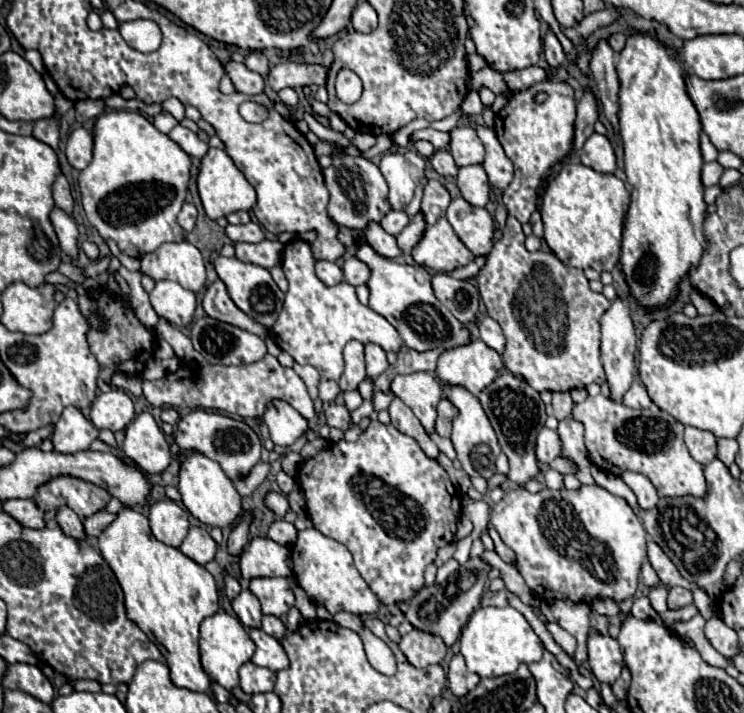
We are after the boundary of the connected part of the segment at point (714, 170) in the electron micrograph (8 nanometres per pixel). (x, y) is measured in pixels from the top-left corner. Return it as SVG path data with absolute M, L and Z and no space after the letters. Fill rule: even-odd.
M718 162L704 164L704 166L702 166L702 184L704 184L704 188L716 186L718 180L720 180L720 174L722 174L722 172L724 172L724 168L722 168Z

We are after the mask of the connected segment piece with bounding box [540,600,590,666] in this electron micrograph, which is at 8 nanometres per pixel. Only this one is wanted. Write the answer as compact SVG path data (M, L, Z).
M552 600L540 604L542 614L548 622L560 624L568 634L576 638L576 666L586 662L586 638L590 632L590 606L586 602L568 602L568 600Z

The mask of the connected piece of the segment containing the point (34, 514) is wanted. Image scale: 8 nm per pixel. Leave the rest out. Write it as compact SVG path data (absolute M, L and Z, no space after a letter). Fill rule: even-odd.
M4 500L2 510L26 528L44 528L42 514L32 500Z

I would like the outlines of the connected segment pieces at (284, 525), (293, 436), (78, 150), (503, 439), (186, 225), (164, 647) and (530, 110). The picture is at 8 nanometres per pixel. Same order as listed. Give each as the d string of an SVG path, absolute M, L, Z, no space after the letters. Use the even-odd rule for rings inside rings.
M276 520L276 522L270 524L266 538L274 540L274 542L280 544L280 546L292 548L294 542L296 542L296 534L298 534L298 530L294 528L294 524L290 524L290 522L286 522L286 520Z
M272 400L262 420L270 430L272 442L278 446L294 444L308 430L308 420L296 408L282 400Z
M78 128L70 134L66 144L66 158L72 168L84 170L92 160L92 136L90 130Z
M504 372L478 394L478 400L498 436L502 452L508 456L508 464L510 464L508 478L516 484L526 484L530 478L538 474L538 460L534 454L534 444L536 444L536 434L540 432L540 428L544 428L544 422L546 422L544 402L540 394L532 390L532 386L524 382L524 378Z
M184 204L182 206L182 210L178 214L178 224L180 224L180 228L184 232L190 232L194 228L194 224L196 224L196 208L194 208L194 204Z
M124 508L118 518L98 536L98 546L112 568L112 572L118 578L118 584L124 590L124 606L126 606L126 616L144 630L144 634L158 646L158 650L164 656L166 666L170 668L170 680L178 688L194 690L194 692L204 692L212 696L212 678L210 674L202 668L200 664L200 652L198 652L198 626L204 618L210 618L212 614L218 612L218 590L212 574L184 556L178 548L166 546L158 542L148 526L148 518L140 512L134 512L132 508Z
M544 80L528 90L518 90L510 96L508 104L496 114L494 130L496 136L514 164L514 188L508 188L508 212L518 222L528 222L530 214L538 208L540 200L536 196L536 188L542 178L548 174L554 162L560 162L570 146L574 136L574 118L576 118L576 102L574 90L566 82ZM544 90L548 92L546 102L536 104L534 96Z

